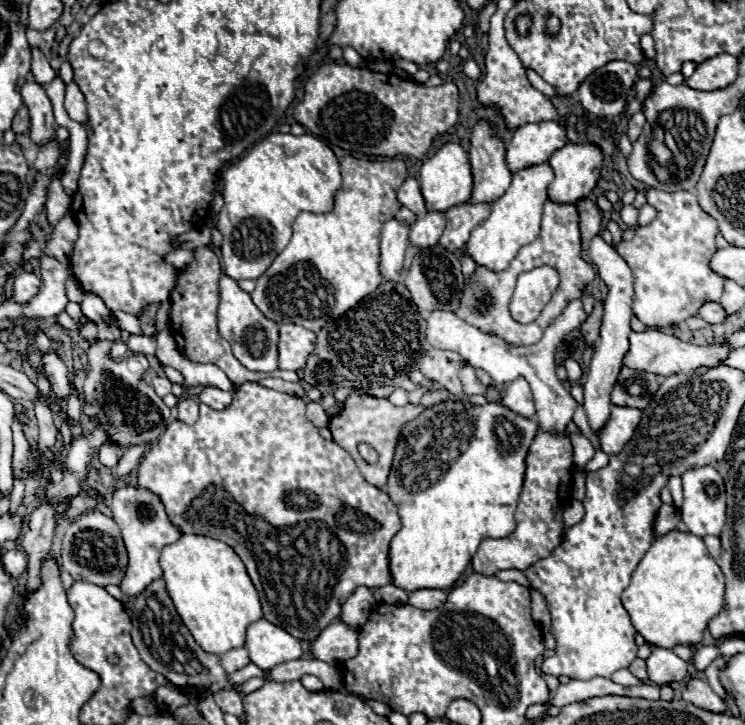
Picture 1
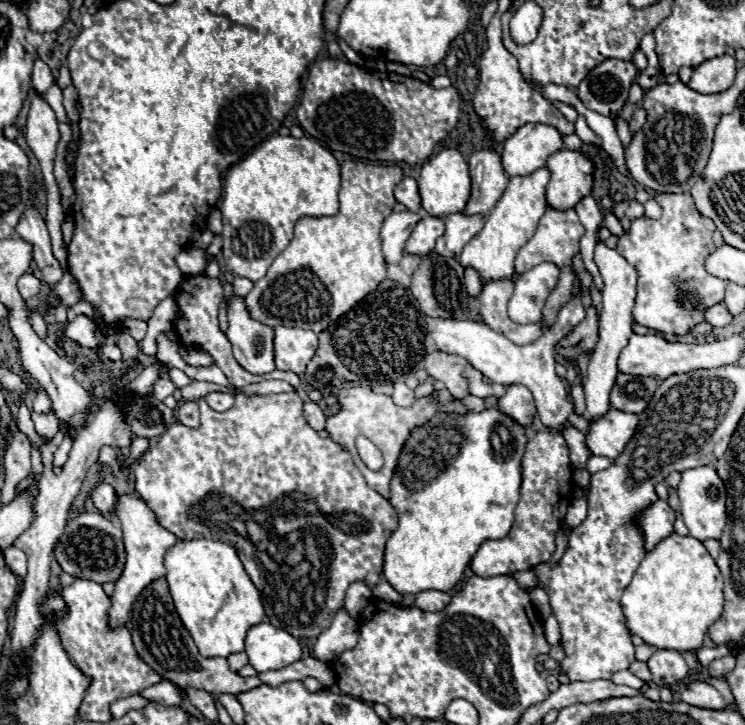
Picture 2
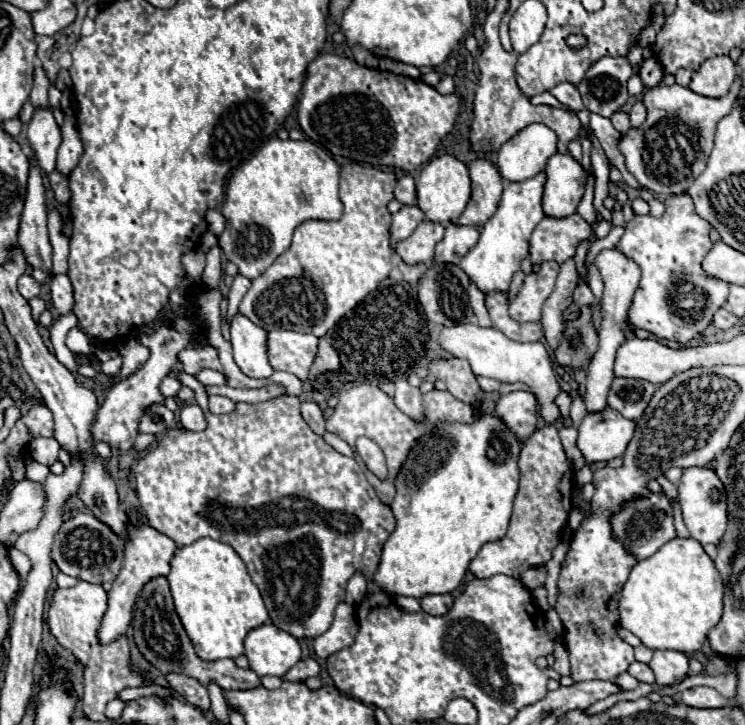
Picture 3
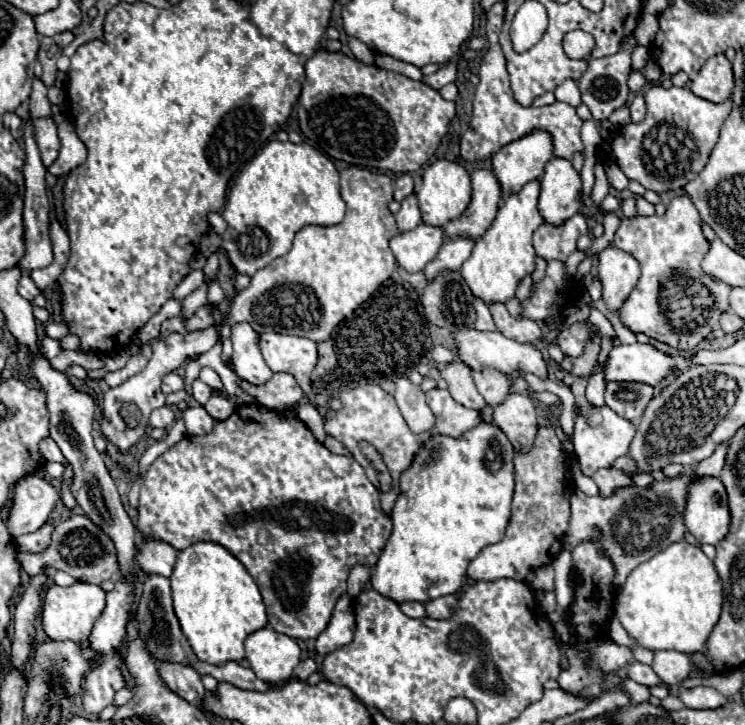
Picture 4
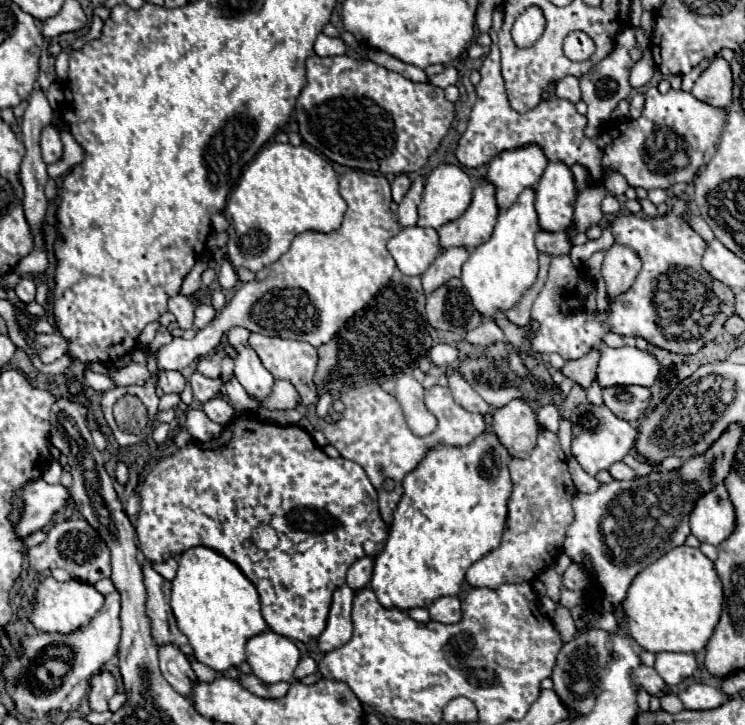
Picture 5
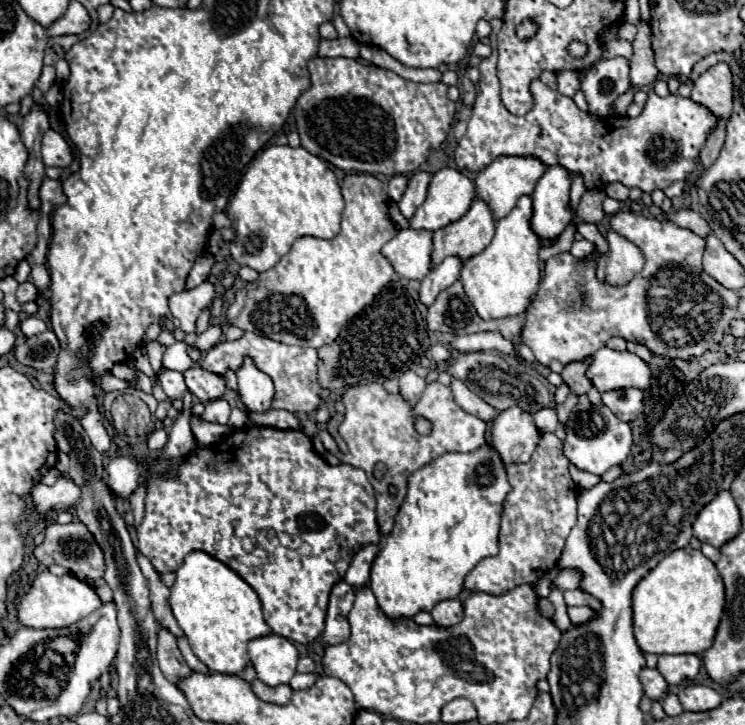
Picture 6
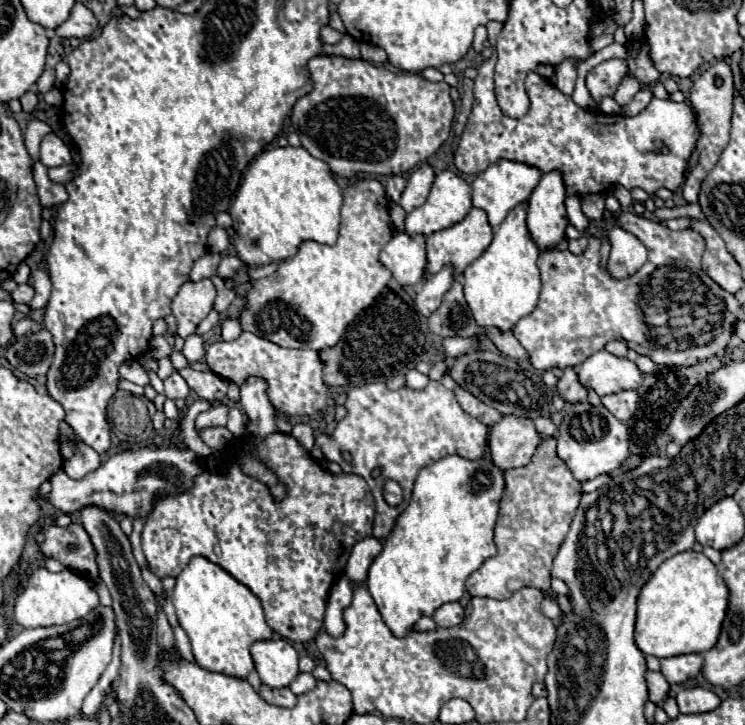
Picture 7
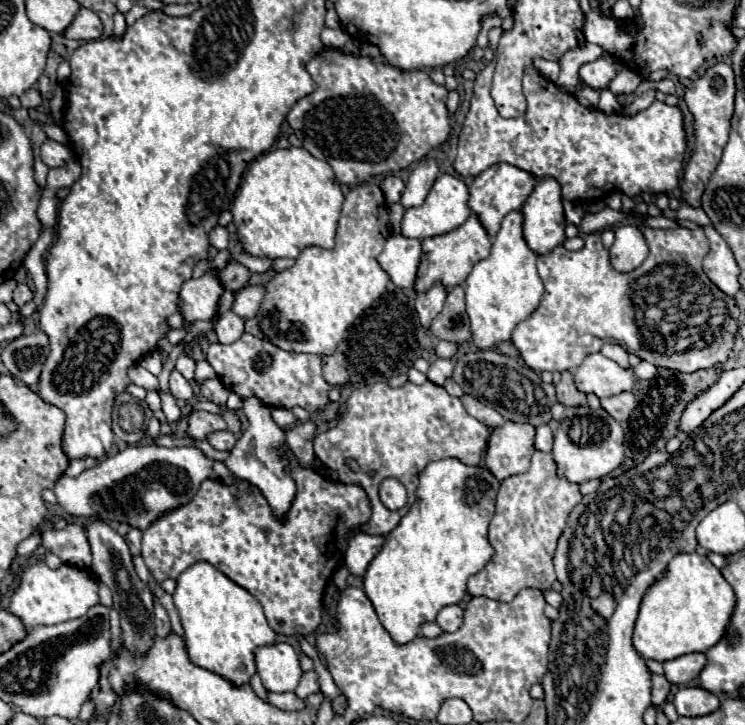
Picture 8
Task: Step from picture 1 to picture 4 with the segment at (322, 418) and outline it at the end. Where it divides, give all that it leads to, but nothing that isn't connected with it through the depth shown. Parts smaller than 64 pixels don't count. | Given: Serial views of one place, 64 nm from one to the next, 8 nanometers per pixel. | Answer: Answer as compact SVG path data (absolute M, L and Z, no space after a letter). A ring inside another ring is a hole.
M302 404L302 406L298 408L298 418L300 418L300 420L302 420L310 430L312 430L312 434L314 434L314 438L316 438L318 442L324 442L324 438L326 438L324 422L322 422L322 418L320 418L316 406Z

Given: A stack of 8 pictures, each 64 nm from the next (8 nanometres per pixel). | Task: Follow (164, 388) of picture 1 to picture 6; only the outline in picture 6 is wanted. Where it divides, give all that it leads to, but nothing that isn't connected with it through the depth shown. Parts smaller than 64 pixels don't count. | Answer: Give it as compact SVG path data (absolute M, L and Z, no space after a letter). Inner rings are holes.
M166 370L164 374L160 374L160 384L162 384L162 388L170 400L182 398L188 392L188 386L184 384L182 374L174 372L174 370Z

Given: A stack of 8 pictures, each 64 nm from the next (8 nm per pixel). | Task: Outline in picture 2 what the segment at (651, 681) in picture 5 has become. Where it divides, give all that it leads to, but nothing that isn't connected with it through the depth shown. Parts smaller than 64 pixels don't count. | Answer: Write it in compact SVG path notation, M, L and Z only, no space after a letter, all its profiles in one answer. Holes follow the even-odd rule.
M632 662L630 664L630 668L628 668L634 676L638 676L640 680L644 680L644 682L650 682L652 680L652 674L650 674L650 670L648 670L648 666L646 666L646 662Z

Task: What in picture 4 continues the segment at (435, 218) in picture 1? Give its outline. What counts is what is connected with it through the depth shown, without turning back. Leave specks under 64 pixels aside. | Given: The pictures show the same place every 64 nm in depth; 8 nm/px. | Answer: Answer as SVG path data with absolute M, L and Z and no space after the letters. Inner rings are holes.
M420 224L410 232L394 236L390 240L390 250L394 252L398 264L406 272L414 274L414 272L422 272L424 266L436 258L440 244L444 244L442 228Z

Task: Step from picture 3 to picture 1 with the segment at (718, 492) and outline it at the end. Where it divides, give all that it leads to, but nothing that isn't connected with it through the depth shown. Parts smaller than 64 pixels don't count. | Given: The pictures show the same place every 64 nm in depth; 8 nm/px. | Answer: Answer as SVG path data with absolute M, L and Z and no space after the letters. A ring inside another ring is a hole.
M702 466L694 468L682 474L682 484L684 484L684 508L680 506L680 514L684 524L694 536L720 536L724 522L726 522L726 490L722 476L716 472L714 466Z

